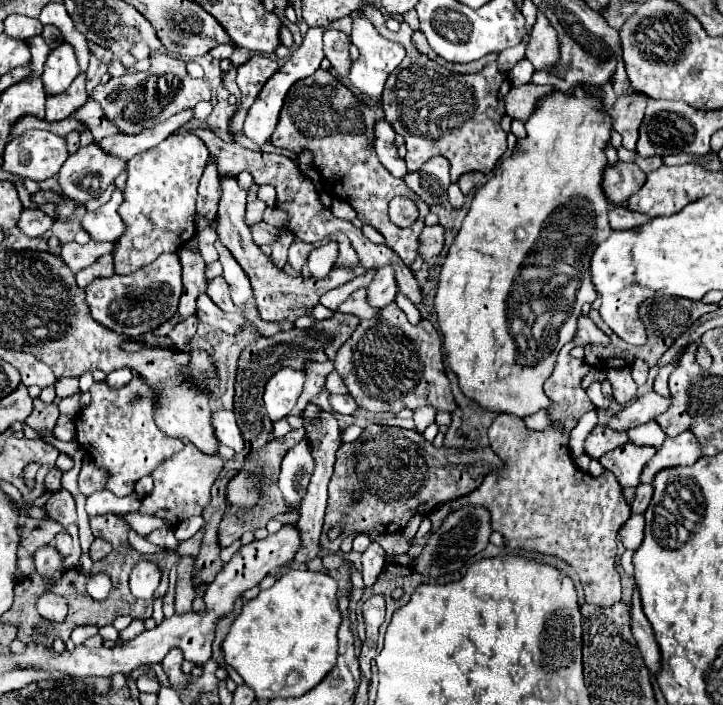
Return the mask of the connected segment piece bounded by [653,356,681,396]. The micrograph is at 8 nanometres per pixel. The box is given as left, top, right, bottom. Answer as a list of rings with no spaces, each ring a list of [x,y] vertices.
[[[677,356],[671,364],[667,364],[667,366],[663,366],[661,370],[659,370],[659,374],[657,374],[657,378],[655,378],[655,392],[657,394],[661,394],[661,396],[669,396],[669,374],[675,370],[675,364],[679,364],[679,358],[681,356]]]

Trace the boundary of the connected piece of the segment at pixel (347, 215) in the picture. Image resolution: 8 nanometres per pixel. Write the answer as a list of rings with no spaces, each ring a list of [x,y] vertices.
[[[333,200],[331,212],[333,212],[337,218],[345,218],[345,220],[353,220],[353,218],[357,216],[357,214],[353,212],[351,204],[347,204],[345,200]]]

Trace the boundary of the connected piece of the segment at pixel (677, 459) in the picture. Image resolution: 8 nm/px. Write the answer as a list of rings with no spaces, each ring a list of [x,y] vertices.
[[[683,432],[675,438],[667,438],[661,448],[657,448],[657,454],[651,458],[651,462],[645,466],[641,474],[641,482],[653,482],[653,476],[671,466],[679,464],[693,464],[701,458],[701,444],[693,432]]]

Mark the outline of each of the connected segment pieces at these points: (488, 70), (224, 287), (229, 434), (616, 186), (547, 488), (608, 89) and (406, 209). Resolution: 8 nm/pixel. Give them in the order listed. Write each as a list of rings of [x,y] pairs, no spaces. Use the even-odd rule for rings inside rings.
[[[365,4],[351,14],[351,18],[355,16],[367,16],[383,38],[397,42],[407,50],[399,68],[387,78],[383,92],[385,120],[405,138],[407,170],[415,172],[429,158],[445,156],[451,162],[451,182],[457,182],[461,174],[473,170],[489,174],[497,160],[507,152],[507,134],[501,130],[499,120],[505,114],[505,96],[511,90],[509,76],[501,72],[495,62],[487,64],[477,74],[457,74],[441,68],[413,48],[413,30],[407,22],[401,22],[399,32],[389,32],[385,28],[385,18],[375,4]]]
[[[217,276],[209,282],[207,296],[225,312],[235,312],[235,306],[231,302],[231,290],[229,290],[229,284],[223,280],[223,276]]]
[[[217,410],[213,414],[213,426],[221,444],[233,448],[235,452],[243,452],[245,440],[241,436],[241,428],[237,424],[237,416],[233,410]]]
[[[617,162],[603,172],[603,190],[613,204],[625,204],[645,184],[645,172],[637,164]]]
[[[581,314],[577,326],[575,340],[561,348],[555,370],[545,382],[547,388],[551,386],[549,398],[555,402],[549,408],[555,426],[535,432],[529,430],[517,416],[499,414],[489,428],[489,444],[503,460],[503,466],[489,472],[477,492],[471,492],[461,502],[453,502],[453,508],[457,510],[463,504],[479,504],[489,508],[493,530],[505,536],[509,548],[525,548],[563,558],[577,570],[587,602],[597,606],[613,606],[621,600],[621,580],[615,570],[615,538],[621,524],[631,516],[631,510],[621,494],[619,482],[611,472],[605,470],[603,476],[595,478],[579,470],[569,456],[569,430],[573,430],[585,412],[595,408],[587,392],[579,386],[589,366],[583,360],[571,358],[569,350],[575,346],[608,344],[611,338],[585,314]]]
[[[613,84],[603,86],[603,108],[613,118],[613,128],[623,136],[623,146],[635,150],[639,140],[639,124],[643,122],[647,96],[641,92],[633,94],[615,94]]]
[[[397,196],[391,200],[389,206],[389,214],[391,214],[391,222],[397,226],[411,226],[417,216],[419,216],[419,208],[415,206],[413,200],[405,198],[405,196]]]

